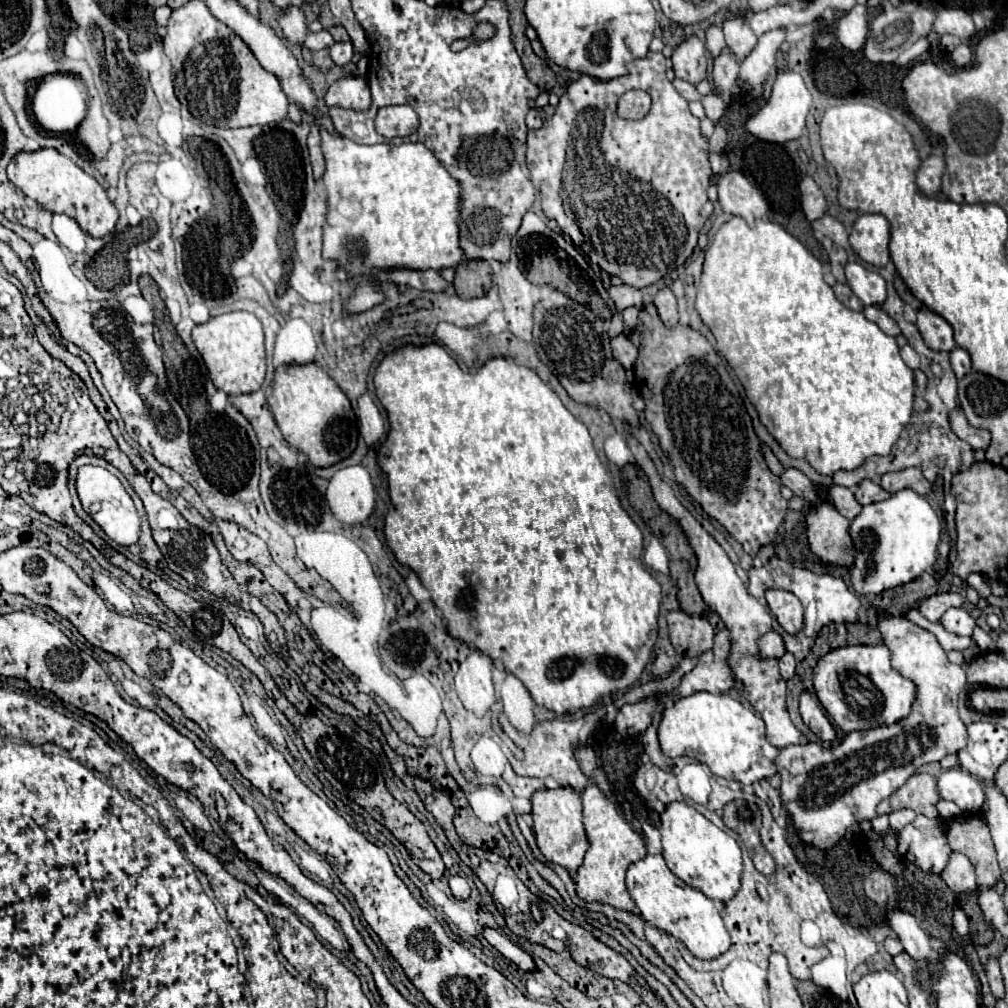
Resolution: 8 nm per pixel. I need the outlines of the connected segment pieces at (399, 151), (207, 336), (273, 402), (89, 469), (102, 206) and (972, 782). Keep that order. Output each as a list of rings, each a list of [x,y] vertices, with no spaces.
[[[322,127],[322,153],[326,161],[322,181],[328,197],[322,255],[324,259],[334,261],[350,281],[352,293],[344,303],[344,311],[348,315],[364,313],[386,299],[386,293],[378,281],[380,273],[394,271],[394,267],[410,267],[412,271],[442,271],[456,267],[462,261],[464,255],[458,247],[456,223],[460,203],[458,181],[448,175],[448,171],[422,143],[404,143],[398,147],[388,143],[358,145],[352,139]]]
[[[232,311],[218,317],[210,317],[208,323],[196,325],[192,329],[192,341],[202,355],[210,379],[216,389],[228,395],[248,395],[260,389],[266,375],[266,355],[264,355],[264,331],[262,323],[246,311]]]
[[[316,363],[280,365],[274,375],[268,403],[284,439],[290,447],[304,453],[310,465],[332,467],[354,453],[358,441],[358,421],[352,405],[336,381]]]
[[[94,465],[80,467],[78,475],[76,475],[76,491],[78,491],[78,499],[84,507],[84,511],[100,525],[100,529],[110,539],[114,539],[120,545],[134,545],[138,541],[138,537],[140,537],[138,513],[134,509],[130,495],[126,493],[122,483],[110,471],[102,469],[102,467],[94,467]]]
[[[38,149],[34,153],[18,153],[8,165],[10,183],[20,189],[26,197],[34,199],[50,213],[64,213],[80,225],[80,229],[92,237],[106,237],[114,233],[118,223],[118,211],[110,203],[100,183],[86,175],[76,163],[60,155],[56,149]]]
[[[948,769],[938,777],[938,793],[942,799],[954,801],[962,811],[980,811],[986,797],[982,785],[962,769]]]

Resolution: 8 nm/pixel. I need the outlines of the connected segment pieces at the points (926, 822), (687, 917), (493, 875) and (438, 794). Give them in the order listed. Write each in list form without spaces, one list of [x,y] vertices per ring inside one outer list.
[[[918,815],[898,831],[898,853],[916,863],[924,873],[940,875],[952,855],[944,831],[934,819]]]
[[[646,855],[642,861],[630,865],[626,873],[628,893],[634,899],[636,907],[640,909],[640,915],[652,927],[658,927],[668,935],[676,937],[678,941],[682,941],[696,959],[720,957],[730,949],[730,935],[722,921],[720,907],[712,899],[704,897],[700,891],[678,883],[682,881],[672,875],[662,855]]]
[[[460,845],[458,855],[478,875],[478,879],[486,885],[488,893],[494,891],[494,885],[496,885],[498,875],[512,871],[512,869],[508,869],[510,865],[506,863],[506,859],[502,859],[502,857],[490,853],[490,851],[482,851],[482,849],[472,849],[472,847]]]
[[[396,755],[396,759],[392,759],[392,771],[398,779],[402,779],[402,783],[416,791],[420,801],[424,803],[426,811],[434,815],[434,819],[440,823],[440,827],[444,829],[448,841],[452,843],[452,847],[456,849],[456,831],[454,831],[454,825],[452,825],[452,819],[454,819],[454,807],[450,803],[450,797],[444,793],[444,791],[436,791],[428,781],[422,781],[418,777],[412,777],[408,771],[406,771],[406,765],[404,761]]]

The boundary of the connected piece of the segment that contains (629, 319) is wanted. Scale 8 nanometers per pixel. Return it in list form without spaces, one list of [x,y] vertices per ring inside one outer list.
[[[628,307],[622,311],[622,319],[624,319],[624,333],[628,335],[634,327],[636,327],[638,322],[638,307]]]

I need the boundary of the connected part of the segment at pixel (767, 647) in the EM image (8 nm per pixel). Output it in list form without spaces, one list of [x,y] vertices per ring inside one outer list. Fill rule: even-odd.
[[[768,631],[764,637],[762,637],[762,641],[760,641],[760,645],[762,645],[762,657],[782,657],[784,655],[784,643],[782,643],[782,637],[778,635],[778,633],[774,633],[774,631]]]

